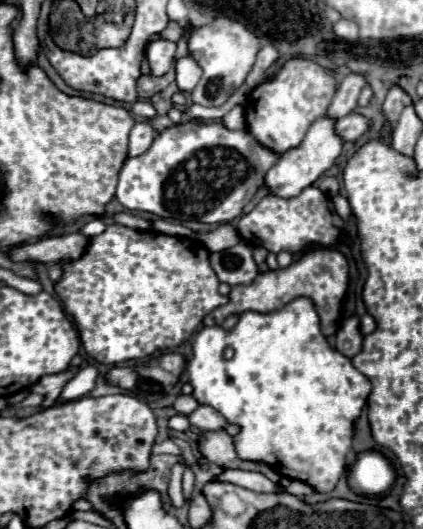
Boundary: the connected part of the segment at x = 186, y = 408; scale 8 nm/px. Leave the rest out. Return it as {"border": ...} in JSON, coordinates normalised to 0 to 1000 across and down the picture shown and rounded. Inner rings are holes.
{"border":[[[421,747],[407,769],[411,769],[426,784],[449,784],[449,781],[468,769],[468,758],[463,758],[454,747]]]}

